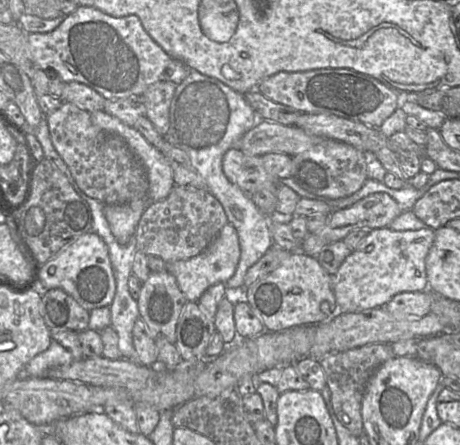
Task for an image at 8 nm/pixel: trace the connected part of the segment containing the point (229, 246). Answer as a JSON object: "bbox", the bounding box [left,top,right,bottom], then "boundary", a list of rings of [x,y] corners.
{"bbox":[164,223,240,302],"boundary":[[[228,223],[201,253],[187,260],[164,262],[165,270],[176,278],[177,284],[187,300],[197,302],[207,288],[217,283],[225,283],[234,275],[240,254],[237,231]]]}

